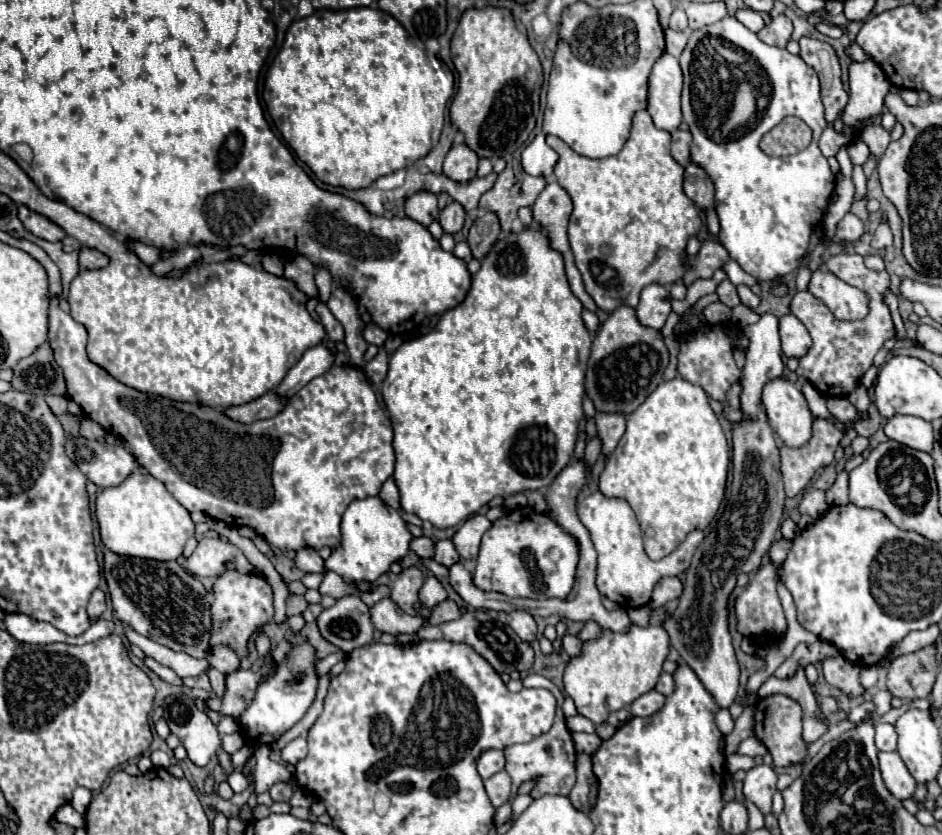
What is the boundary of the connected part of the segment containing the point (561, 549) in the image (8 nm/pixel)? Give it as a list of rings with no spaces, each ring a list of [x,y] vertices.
[[[526,507],[494,521],[492,529],[484,535],[474,573],[474,583],[484,591],[500,591],[512,597],[566,597],[574,585],[576,563],[576,539],[564,533],[558,523],[552,523],[548,515]]]

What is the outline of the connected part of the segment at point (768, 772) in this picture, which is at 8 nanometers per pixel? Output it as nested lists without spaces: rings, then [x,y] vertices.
[[[758,765],[752,767],[746,773],[744,779],[744,795],[748,801],[752,801],[762,815],[768,815],[772,811],[772,795],[776,793],[776,771],[772,765]]]

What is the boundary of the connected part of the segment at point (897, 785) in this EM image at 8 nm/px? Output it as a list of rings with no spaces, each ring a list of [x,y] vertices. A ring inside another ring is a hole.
[[[896,751],[878,753],[878,759],[880,759],[880,771],[882,771],[882,781],[884,781],[886,789],[900,801],[912,799],[918,783],[908,773],[900,755]]]

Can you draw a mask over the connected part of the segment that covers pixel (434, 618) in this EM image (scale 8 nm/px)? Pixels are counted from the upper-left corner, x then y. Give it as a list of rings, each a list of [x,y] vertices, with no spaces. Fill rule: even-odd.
[[[446,599],[444,603],[436,605],[432,615],[428,617],[428,621],[432,625],[438,625],[438,623],[444,623],[444,621],[452,621],[452,619],[458,619],[460,617],[460,607],[452,601],[452,599]]]

